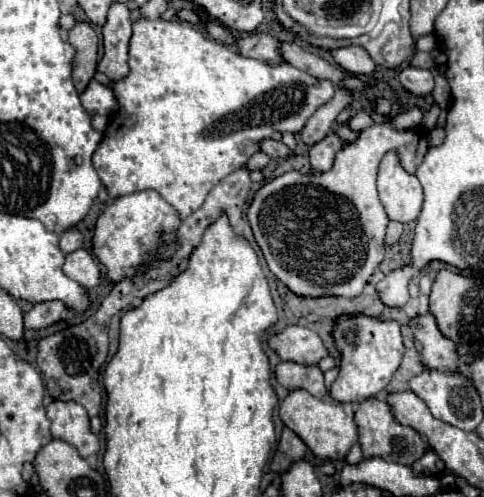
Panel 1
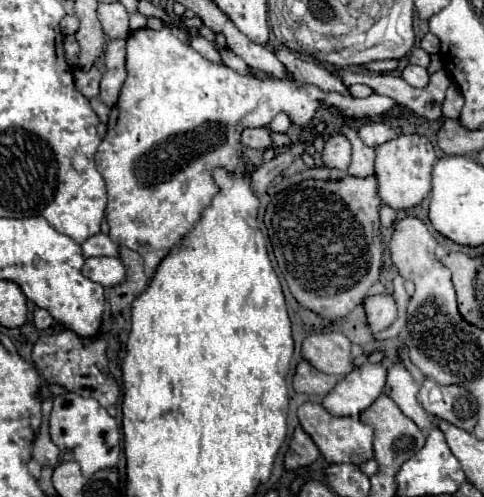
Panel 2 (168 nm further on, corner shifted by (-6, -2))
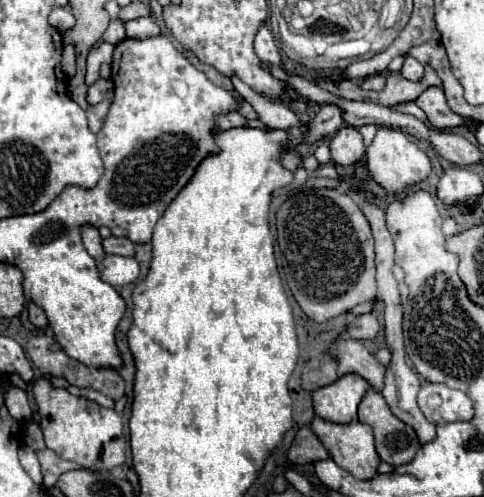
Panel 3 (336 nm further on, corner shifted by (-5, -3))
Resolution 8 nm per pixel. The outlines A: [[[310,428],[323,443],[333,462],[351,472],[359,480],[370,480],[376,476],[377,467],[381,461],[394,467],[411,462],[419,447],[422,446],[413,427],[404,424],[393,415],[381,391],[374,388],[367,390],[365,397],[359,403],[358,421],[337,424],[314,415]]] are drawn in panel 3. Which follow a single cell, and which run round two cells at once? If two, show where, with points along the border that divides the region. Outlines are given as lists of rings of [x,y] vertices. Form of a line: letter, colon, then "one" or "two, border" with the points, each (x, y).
A: two, border (357, 421), (366, 423), (371, 428), (375, 451), (382, 460)

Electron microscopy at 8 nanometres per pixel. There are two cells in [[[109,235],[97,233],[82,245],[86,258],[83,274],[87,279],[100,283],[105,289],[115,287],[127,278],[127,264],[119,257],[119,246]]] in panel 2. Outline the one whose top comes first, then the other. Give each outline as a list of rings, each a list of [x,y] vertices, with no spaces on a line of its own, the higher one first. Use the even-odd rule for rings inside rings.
[[[101,232],[88,238],[82,245],[85,258],[118,256],[119,246],[108,236]]]
[[[117,256],[90,257],[84,262],[83,274],[107,289],[125,281],[127,264]]]

